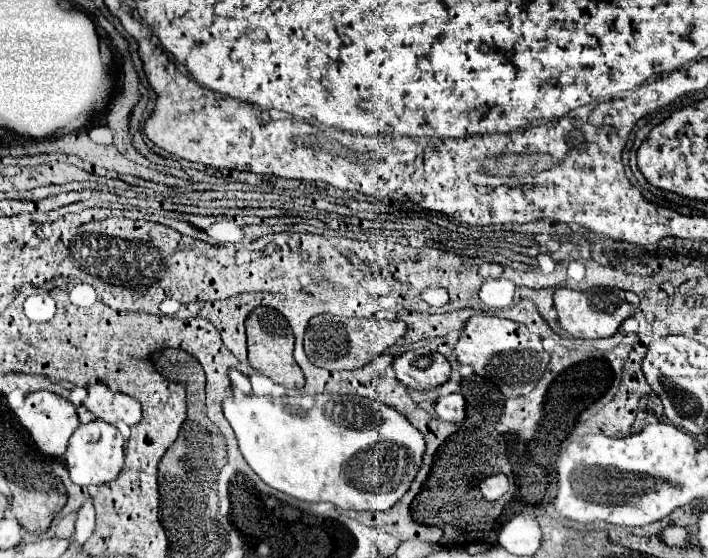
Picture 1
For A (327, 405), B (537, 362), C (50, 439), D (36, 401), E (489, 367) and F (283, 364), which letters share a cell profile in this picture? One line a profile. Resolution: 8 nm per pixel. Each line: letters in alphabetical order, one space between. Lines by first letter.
A
B E
C D
F

